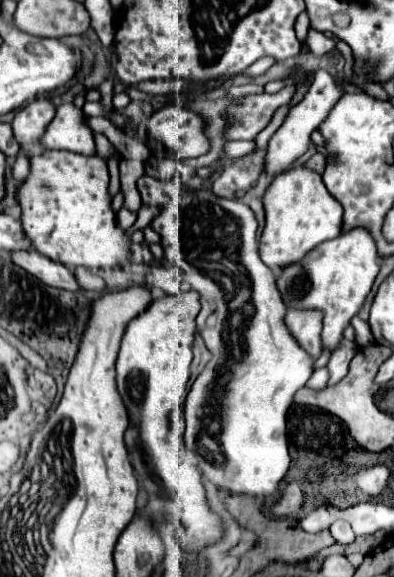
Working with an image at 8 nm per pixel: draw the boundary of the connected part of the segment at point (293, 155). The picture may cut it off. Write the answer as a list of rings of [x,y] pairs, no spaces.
[[[326,70],[316,72],[316,78],[314,78],[308,94],[304,96],[304,100],[288,112],[284,124],[280,126],[280,130],[268,142],[268,154],[266,154],[266,164],[264,164],[268,174],[276,174],[276,172],[286,170],[296,158],[300,158],[306,152],[306,148],[310,144],[310,134],[324,122],[324,118],[328,116],[328,112],[340,100],[342,94],[344,94],[342,88],[338,88],[334,78]]]

